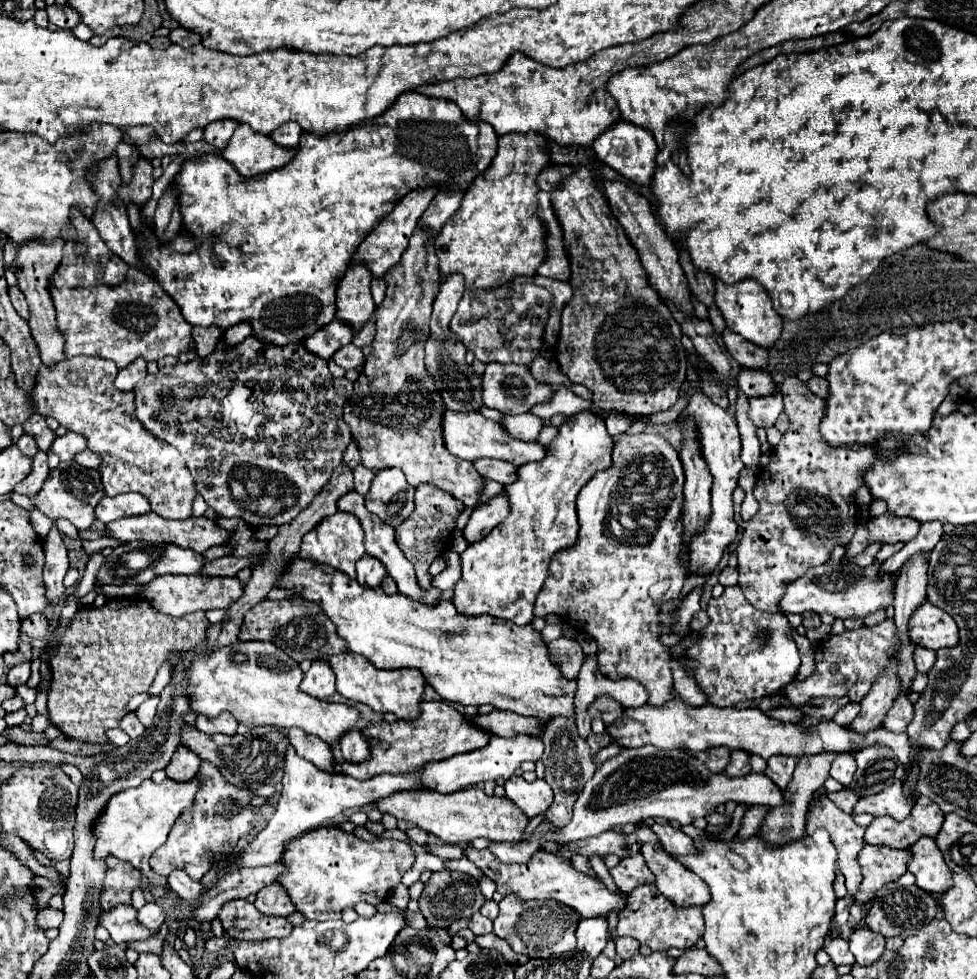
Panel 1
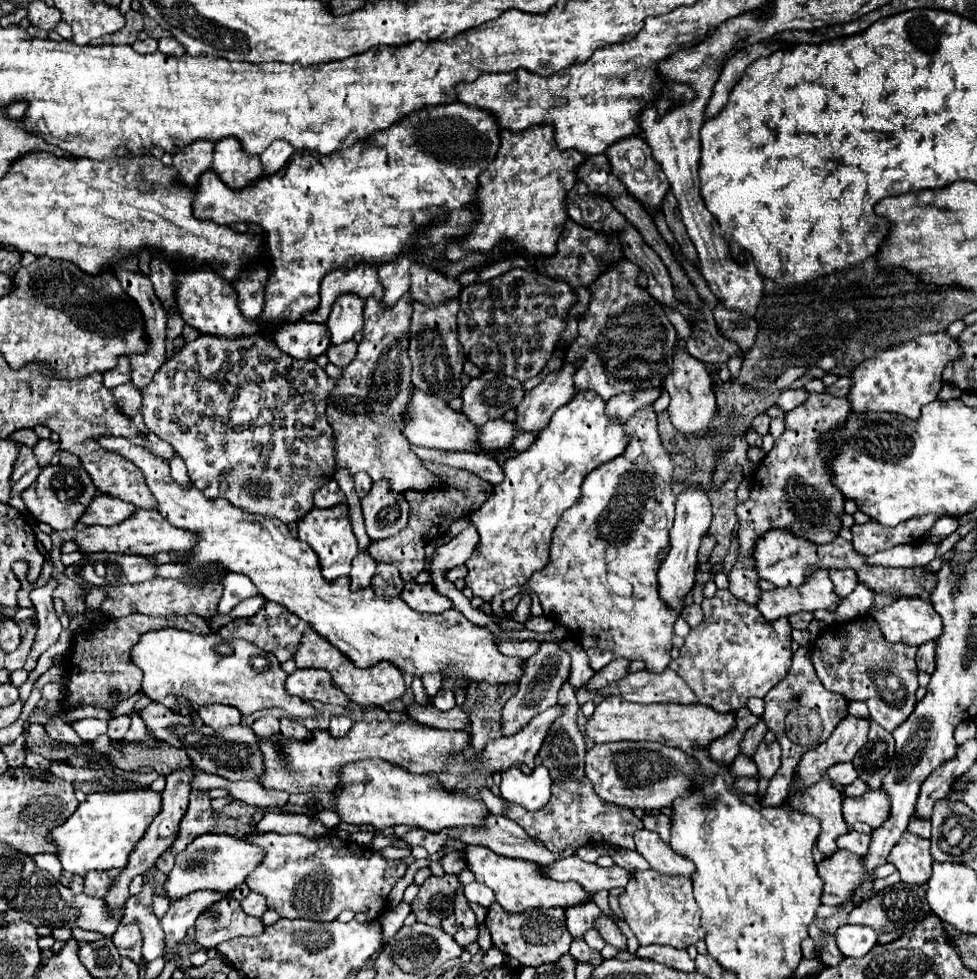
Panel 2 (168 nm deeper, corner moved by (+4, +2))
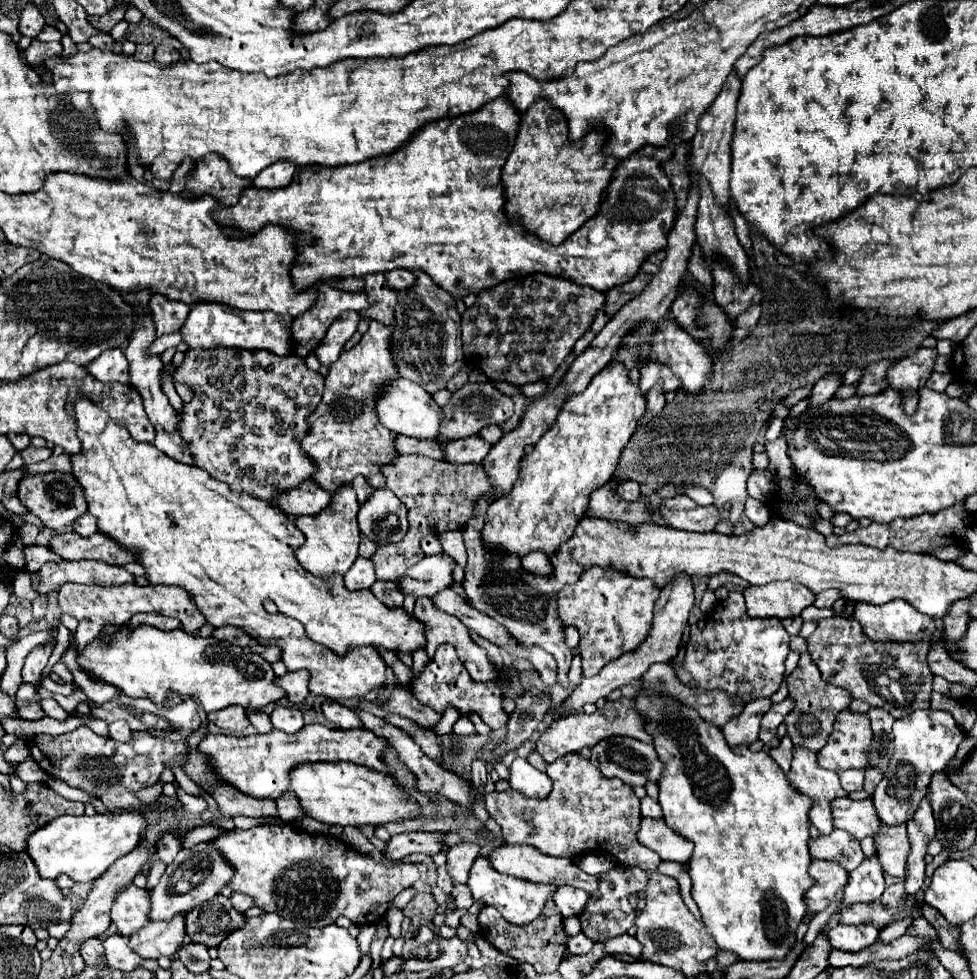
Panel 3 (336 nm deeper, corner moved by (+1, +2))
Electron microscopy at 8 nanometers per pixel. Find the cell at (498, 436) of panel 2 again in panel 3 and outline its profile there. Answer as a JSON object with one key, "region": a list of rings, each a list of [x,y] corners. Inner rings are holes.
{"region":[[[472,436],[466,440],[454,440],[444,446],[444,462],[480,464],[490,448],[492,448],[492,444],[488,444],[480,436]]]}

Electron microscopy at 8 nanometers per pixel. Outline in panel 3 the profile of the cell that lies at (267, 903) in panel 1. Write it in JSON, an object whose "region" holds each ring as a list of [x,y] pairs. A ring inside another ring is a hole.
{"region":[[[232,892],[230,902],[232,902],[232,908],[236,908],[236,910],[242,912],[242,914],[244,914],[250,906],[254,906],[254,900],[248,898],[248,896],[244,896],[244,894],[240,894],[240,892]]]}

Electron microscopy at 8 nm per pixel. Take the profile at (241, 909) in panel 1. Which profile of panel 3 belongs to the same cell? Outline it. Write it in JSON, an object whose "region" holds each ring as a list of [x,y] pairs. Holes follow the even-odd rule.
{"region":[[[214,896],[208,904],[200,904],[186,914],[186,936],[206,948],[214,948],[242,924],[244,914],[236,912],[228,898]]]}

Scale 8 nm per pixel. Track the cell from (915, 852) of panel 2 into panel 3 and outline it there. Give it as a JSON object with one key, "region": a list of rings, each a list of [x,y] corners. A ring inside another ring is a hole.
{"region":[[[882,822],[880,830],[872,838],[876,846],[876,856],[878,856],[878,862],[884,874],[904,878],[906,876],[906,856],[910,852],[906,824],[888,826]]]}

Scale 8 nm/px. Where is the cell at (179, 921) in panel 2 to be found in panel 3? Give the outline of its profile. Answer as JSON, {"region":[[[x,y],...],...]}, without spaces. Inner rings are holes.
{"region":[[[184,916],[170,922],[148,922],[144,928],[130,936],[130,948],[140,958],[172,958],[184,940]]]}

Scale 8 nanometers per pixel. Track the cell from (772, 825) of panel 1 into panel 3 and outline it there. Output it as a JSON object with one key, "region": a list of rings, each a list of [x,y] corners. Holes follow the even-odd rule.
{"region":[[[846,708],[846,712],[840,712],[834,722],[834,730],[828,738],[828,744],[820,750],[820,766],[828,768],[832,772],[844,772],[844,770],[864,770],[868,768],[868,750],[872,742],[872,728],[866,714],[856,714]]]}

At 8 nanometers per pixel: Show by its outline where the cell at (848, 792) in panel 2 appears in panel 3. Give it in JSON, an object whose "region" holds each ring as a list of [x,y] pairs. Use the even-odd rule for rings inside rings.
{"region":[[[868,768],[866,770],[866,780],[864,780],[864,790],[868,792],[868,794],[872,794],[874,792],[874,788],[878,786],[878,782],[884,778],[884,772],[882,770],[878,770],[878,768]]]}

